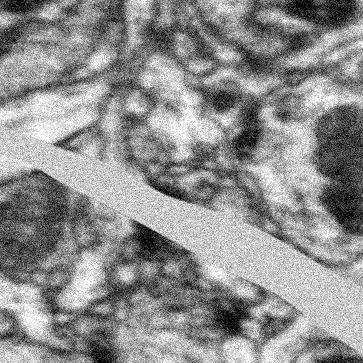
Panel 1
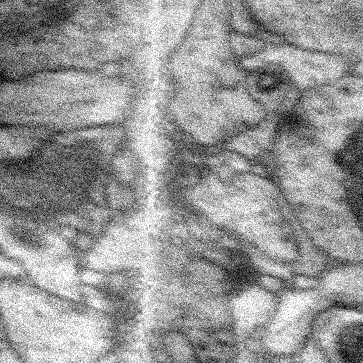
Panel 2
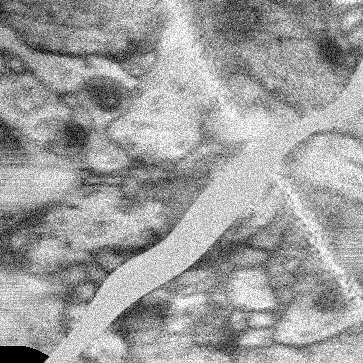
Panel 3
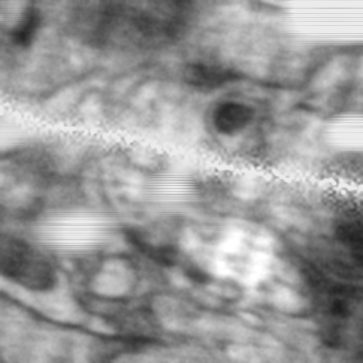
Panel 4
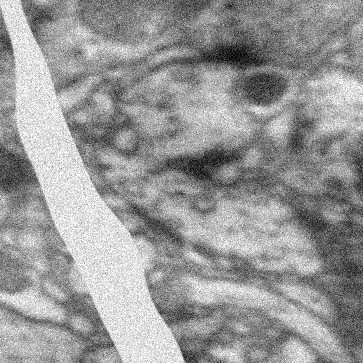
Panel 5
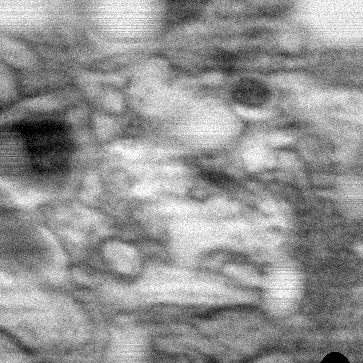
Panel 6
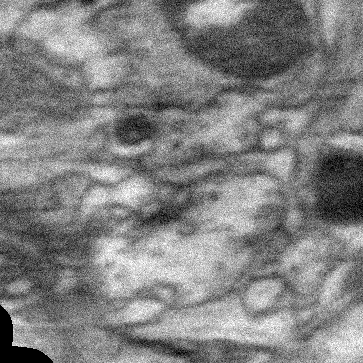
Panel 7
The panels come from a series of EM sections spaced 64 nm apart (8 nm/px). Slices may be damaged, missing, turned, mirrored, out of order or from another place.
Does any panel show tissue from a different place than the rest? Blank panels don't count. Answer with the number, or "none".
none

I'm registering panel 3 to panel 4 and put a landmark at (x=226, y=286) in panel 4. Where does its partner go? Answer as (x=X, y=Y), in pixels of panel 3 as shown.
(x=112, y=256)

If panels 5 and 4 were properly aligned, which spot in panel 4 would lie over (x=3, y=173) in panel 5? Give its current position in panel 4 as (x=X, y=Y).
(x=48, y=168)

